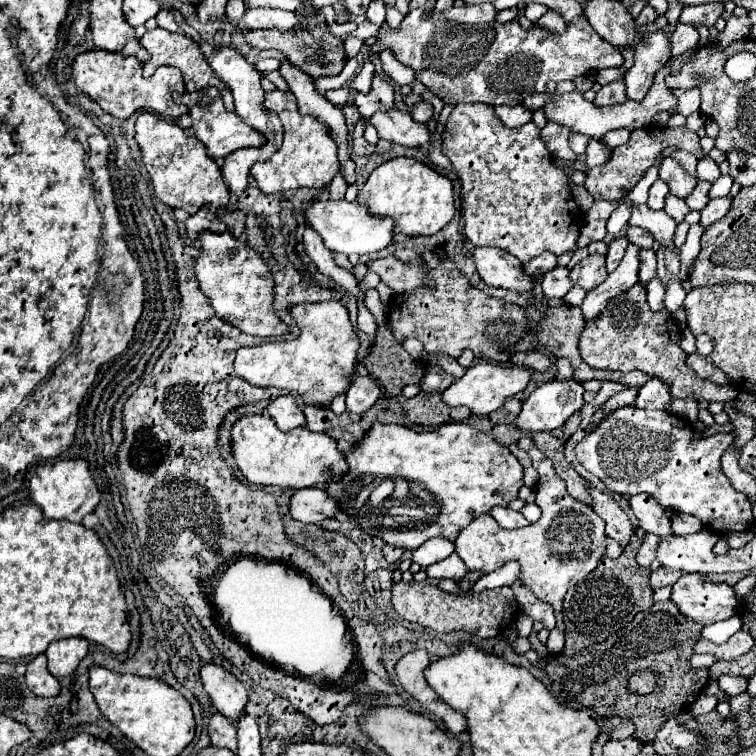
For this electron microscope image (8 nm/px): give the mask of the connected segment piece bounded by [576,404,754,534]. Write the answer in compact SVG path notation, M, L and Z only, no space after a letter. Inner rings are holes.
M632 404L632 406L618 408L610 416L606 416L576 446L576 460L588 472L598 476L610 492L622 496L634 496L644 492L652 496L662 508L672 508L676 512L692 514L700 518L706 528L724 534L724 532L748 530L750 524L754 522L750 498L746 494L736 492L720 468L720 458L730 444L732 444L732 432L714 434L708 438L694 438L692 426L686 420L680 420L680 416L672 416L670 412L660 412L660 410L640 410ZM616 420L632 420L636 428L652 428L652 432L668 432L668 436L672 436L672 456L664 456L664 468L660 468L656 476L648 476L648 480L640 480L640 484L624 484L624 480L612 480L612 476L608 476L608 472L600 468L600 436L604 436L604 428L608 428L608 424L616 424Z

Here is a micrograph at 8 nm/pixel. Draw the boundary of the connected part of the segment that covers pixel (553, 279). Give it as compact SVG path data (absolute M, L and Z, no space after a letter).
M554 268L552 272L546 272L542 278L542 288L548 298L564 298L568 290L574 286L568 278L568 268Z

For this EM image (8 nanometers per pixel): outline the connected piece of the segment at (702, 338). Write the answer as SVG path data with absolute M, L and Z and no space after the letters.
M700 334L696 336L696 348L698 348L698 354L708 356L714 350L714 340L708 334Z

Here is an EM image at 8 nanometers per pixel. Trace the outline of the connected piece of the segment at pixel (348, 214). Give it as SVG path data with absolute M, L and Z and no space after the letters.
M312 200L308 204L308 208L304 210L306 222L322 236L324 246L332 252L340 252L340 254L372 254L372 252L380 252L384 248L388 248L394 242L394 220L386 218L386 216L374 216L370 214L370 210L364 204L358 202L318 202Z

